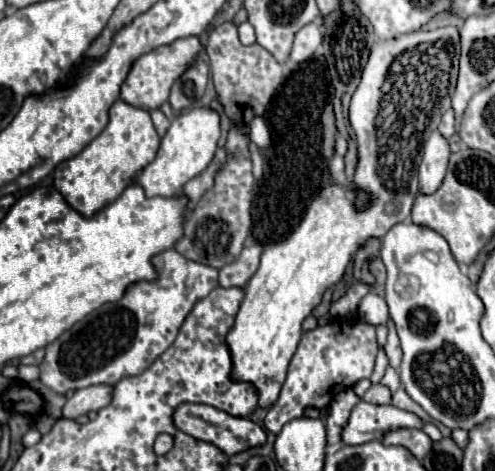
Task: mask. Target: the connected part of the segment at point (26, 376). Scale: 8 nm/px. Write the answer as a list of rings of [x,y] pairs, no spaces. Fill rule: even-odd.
[[[17,365],[17,369],[19,369],[19,379],[23,379],[23,381],[35,381],[35,379],[39,379],[39,367],[35,367],[35,365]]]

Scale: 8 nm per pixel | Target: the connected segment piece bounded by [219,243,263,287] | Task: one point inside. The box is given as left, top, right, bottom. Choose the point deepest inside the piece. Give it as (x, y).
(236, 274)

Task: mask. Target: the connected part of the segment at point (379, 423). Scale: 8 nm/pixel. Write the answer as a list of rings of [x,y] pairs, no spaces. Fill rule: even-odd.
[[[359,401],[351,411],[347,427],[343,429],[343,443],[361,445],[367,441],[383,439],[385,433],[403,427],[421,429],[423,421],[415,413],[393,405],[371,405],[367,401]]]

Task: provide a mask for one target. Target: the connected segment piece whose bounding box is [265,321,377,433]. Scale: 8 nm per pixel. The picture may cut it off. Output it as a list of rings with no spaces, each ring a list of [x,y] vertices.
[[[335,321],[327,327],[317,327],[309,333],[303,333],[301,343],[291,359],[289,373],[279,393],[279,399],[271,405],[265,417],[265,429],[271,433],[279,433],[285,423],[301,417],[307,407],[321,409],[329,405],[339,391],[355,385],[361,379],[371,377],[375,357],[377,357],[375,327],[369,323],[351,321],[349,325],[347,321]]]

